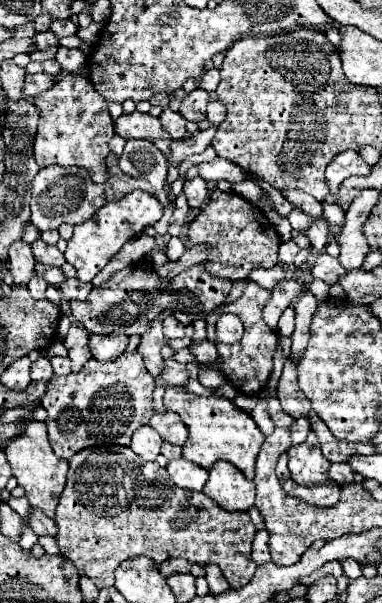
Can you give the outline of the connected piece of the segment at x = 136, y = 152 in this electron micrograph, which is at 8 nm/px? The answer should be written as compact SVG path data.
M143 139L127 141L125 151L119 157L119 167L123 173L127 173L131 177L149 181L153 185L153 189L157 191L155 197L161 201L161 205L169 203L169 197L163 191L165 177L167 177L165 157L153 143L143 141Z

